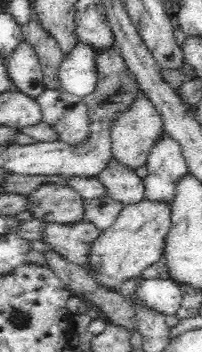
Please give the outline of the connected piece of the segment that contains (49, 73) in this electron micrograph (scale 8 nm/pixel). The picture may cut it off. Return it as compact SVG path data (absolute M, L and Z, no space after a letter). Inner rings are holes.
M35 20L22 25L21 34L23 40L31 43L33 51L37 54L44 75L44 87L47 90L59 90L59 78L57 71L63 61L63 53L57 40L45 31Z

